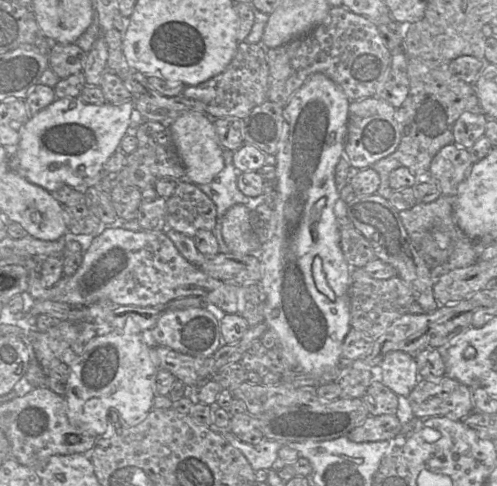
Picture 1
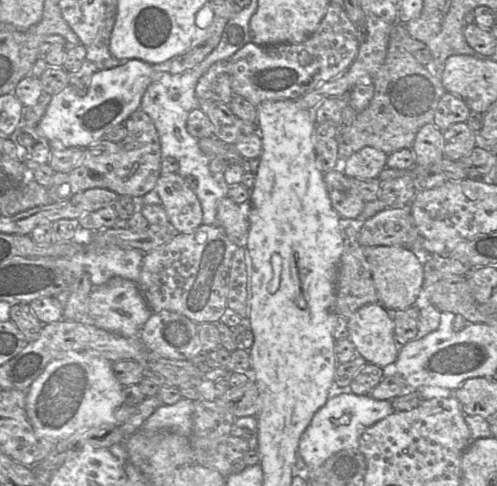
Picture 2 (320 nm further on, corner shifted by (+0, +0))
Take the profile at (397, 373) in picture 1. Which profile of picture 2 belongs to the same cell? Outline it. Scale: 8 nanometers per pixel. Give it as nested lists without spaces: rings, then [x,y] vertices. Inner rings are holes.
[[[380,303],[367,304],[348,319],[348,339],[367,363],[375,364],[390,373],[397,360],[400,346],[394,336],[392,312]]]

